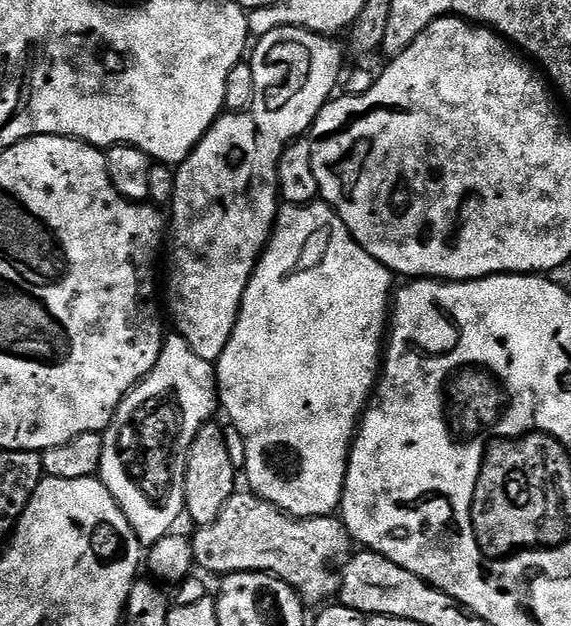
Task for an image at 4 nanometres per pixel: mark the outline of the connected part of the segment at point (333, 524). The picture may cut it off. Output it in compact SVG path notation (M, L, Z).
M234 492L212 523L193 530L190 542L193 564L217 575L271 573L291 585L303 602L329 602L336 593L335 578L330 578L330 564L352 545L341 516L294 517L254 492L245 492Z

